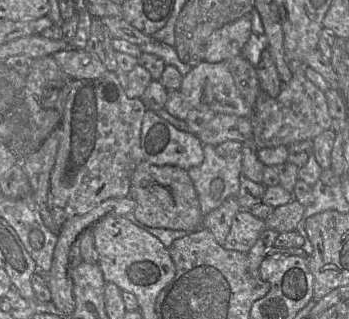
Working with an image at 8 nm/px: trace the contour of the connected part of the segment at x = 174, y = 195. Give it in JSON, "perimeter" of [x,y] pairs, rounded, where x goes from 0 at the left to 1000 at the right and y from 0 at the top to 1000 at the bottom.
{"perimeter":[[[415,502],[407,505],[378,545],[370,618],[387,633],[378,671],[415,708],[536,727],[550,727],[579,712],[585,677],[576,665],[562,592],[536,536],[516,524],[490,517],[450,520]]]}

